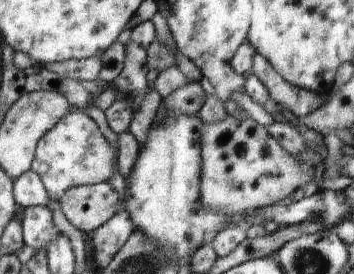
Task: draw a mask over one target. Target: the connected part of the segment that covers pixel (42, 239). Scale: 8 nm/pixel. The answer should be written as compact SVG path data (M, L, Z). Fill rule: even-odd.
M30 206L22 211L22 230L24 243L36 250L47 250L50 243L60 235L53 223L53 213L46 206Z

